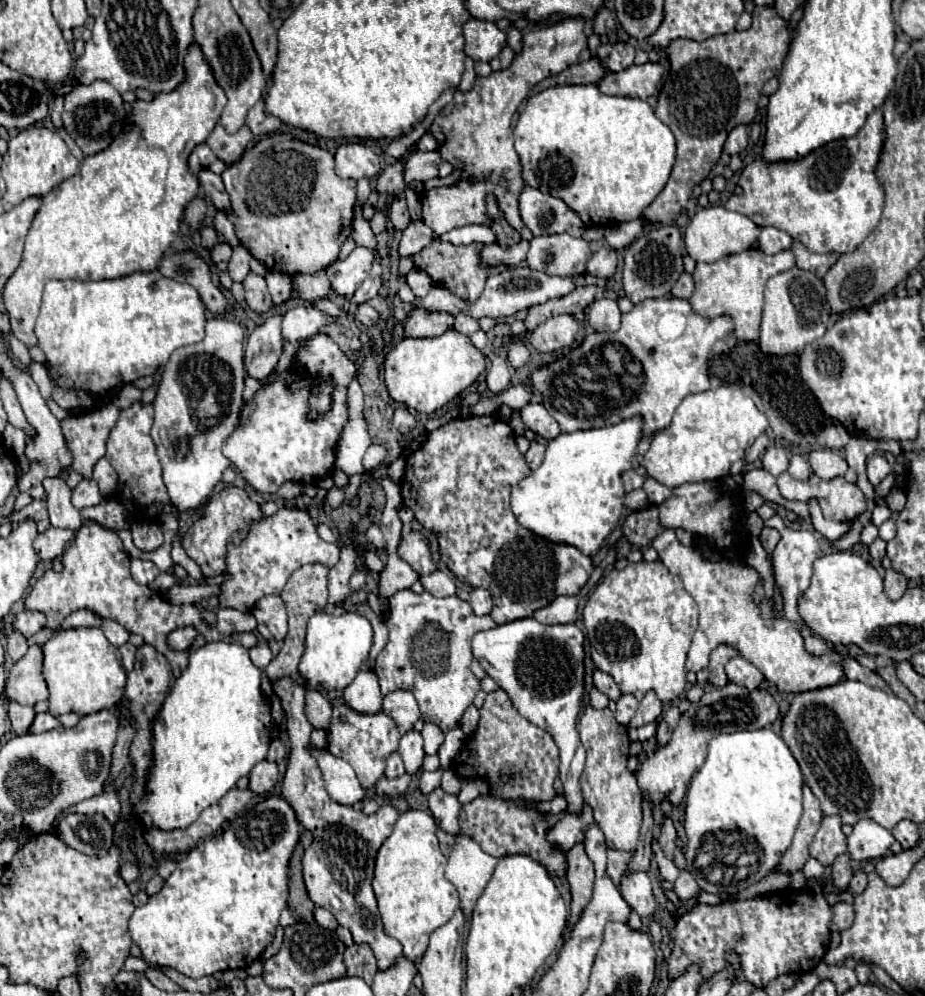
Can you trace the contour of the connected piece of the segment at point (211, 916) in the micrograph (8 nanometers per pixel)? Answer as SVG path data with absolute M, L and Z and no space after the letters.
M272 795L272 797L266 797L264 801L256 803L250 811L246 811L242 817L238 817L236 821L232 821L228 825L228 829L224 833L215 835L202 843L198 843L178 865L176 865L176 871L166 879L164 887L160 889L160 893L152 895L148 899L148 903L144 907L136 907L136 911L132 913L130 917L130 935L132 935L132 941L140 947L142 951L142 957L148 965L162 965L162 967L172 967L192 979L198 979L198 977L204 977L204 975L212 975L216 971L226 971L226 969L244 969L248 967L252 961L256 961L260 957L260 953L266 949L268 943L272 943L274 939L274 931L278 927L278 917L282 913L282 909L286 907L286 899L288 899L288 861L292 857L292 851L296 847L300 839L300 823L296 819L296 813L294 809L290 807L290 803L284 799L284 797L278 797L278 795Z

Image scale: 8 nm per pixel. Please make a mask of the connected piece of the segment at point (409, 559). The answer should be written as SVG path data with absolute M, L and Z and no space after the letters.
M410 531L408 535L404 535L398 547L398 555L406 563L410 563L418 575L430 575L432 571L436 571L436 565L432 563L432 557L430 557L428 543L422 533Z

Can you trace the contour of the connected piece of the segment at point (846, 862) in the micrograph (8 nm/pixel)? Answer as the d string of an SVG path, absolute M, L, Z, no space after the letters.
M846 853L836 857L836 861L832 865L830 879L832 879L832 885L838 893L844 893L848 889L848 883L852 879L852 867L850 867L850 857Z

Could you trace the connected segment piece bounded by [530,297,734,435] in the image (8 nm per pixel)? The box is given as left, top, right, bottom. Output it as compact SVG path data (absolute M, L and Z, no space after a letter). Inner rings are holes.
M658 297L658 299L646 299L630 313L622 315L622 325L616 333L592 333L588 335L580 347L572 349L562 359L550 363L548 367L536 369L530 377L532 387L536 387L542 395L542 403L550 411L550 415L560 423L562 431L580 431L580 429L594 429L594 427L606 427L614 425L622 419L628 419L632 415L644 417L644 429L642 433L654 433L662 431L670 425L672 415L676 407L682 403L686 395L708 391L708 375L706 375L706 361L712 345L718 339L726 339L734 329L732 317L716 317L706 319L692 311L688 299L676 299L676 297ZM608 359L632 359L632 375L624 369L612 369L608 365ZM598 365L608 365L608 371L600 371Z

